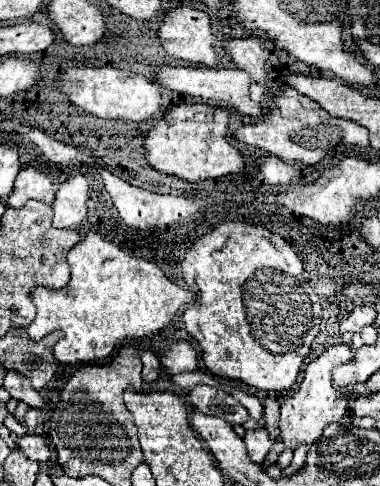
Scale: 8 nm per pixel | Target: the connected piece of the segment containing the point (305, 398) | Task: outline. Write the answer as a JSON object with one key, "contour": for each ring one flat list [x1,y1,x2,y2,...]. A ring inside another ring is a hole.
{"contour":[[336,344,330,346,322,356,314,358,306,370,304,370,304,380,300,384,300,388,296,390,294,396,288,396,282,406,280,406,280,432,282,432,282,440,286,444,286,448,298,448,300,444,314,444,324,426,330,422,340,422,342,416,348,412,348,404,352,394,346,390,340,390,338,386,334,386,332,380,332,370,340,364,346,364,354,358,352,348,346,344]]}

